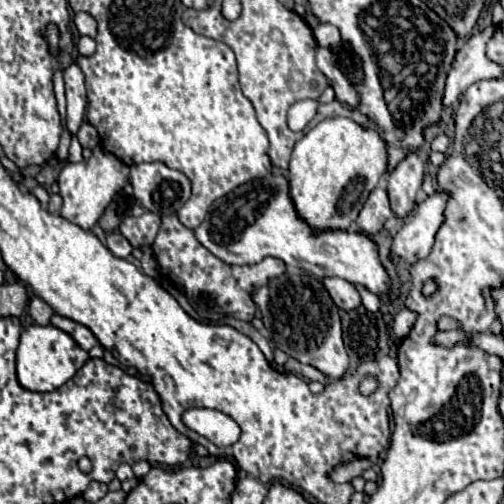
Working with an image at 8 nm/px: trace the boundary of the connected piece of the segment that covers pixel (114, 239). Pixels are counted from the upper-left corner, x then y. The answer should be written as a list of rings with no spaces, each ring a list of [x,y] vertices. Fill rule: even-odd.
[[[118,231],[108,233],[108,237],[106,237],[106,247],[108,247],[116,257],[122,257],[122,259],[130,257],[130,253],[132,253],[132,249],[134,249],[134,247],[130,247],[130,241],[128,241],[122,233],[118,233]]]

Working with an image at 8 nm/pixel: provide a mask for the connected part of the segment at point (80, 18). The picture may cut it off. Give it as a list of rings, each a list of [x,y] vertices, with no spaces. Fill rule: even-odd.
[[[76,13],[74,15],[74,25],[78,29],[80,35],[88,35],[88,37],[96,37],[96,21],[92,15],[88,13]]]

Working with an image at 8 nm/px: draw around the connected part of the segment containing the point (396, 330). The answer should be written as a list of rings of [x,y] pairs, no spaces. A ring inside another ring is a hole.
[[[410,309],[398,311],[398,313],[394,315],[394,327],[392,327],[392,333],[394,333],[398,339],[406,337],[406,335],[410,333],[412,325],[414,325],[414,319],[416,319],[414,311],[410,311]]]

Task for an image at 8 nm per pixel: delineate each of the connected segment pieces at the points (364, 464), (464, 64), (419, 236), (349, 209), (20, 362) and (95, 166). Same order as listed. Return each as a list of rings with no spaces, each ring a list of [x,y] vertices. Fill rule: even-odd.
[[[356,458],[354,461],[341,465],[330,472],[330,478],[336,484],[351,482],[352,478],[361,476],[362,471],[372,467],[369,459]]]
[[[486,27],[484,31],[478,31],[476,35],[470,35],[464,43],[460,43],[456,59],[446,79],[446,91],[444,91],[446,107],[452,103],[458,103],[458,97],[474,81],[502,75],[502,67],[492,63],[484,51],[492,33],[494,33],[494,27]]]
[[[436,191],[432,197],[426,197],[418,205],[412,219],[406,221],[392,239],[390,247],[392,261],[396,263],[404,261],[412,265],[430,253],[434,245],[434,235],[444,221],[442,215],[444,207],[446,207],[446,195],[442,191]]]
[[[346,117],[324,119],[292,149],[288,167],[290,197],[298,217],[316,233],[348,231],[384,173],[386,145],[376,129],[364,129]]]
[[[30,325],[20,335],[20,347],[16,351],[16,373],[20,385],[28,391],[48,393],[64,385],[86,361],[90,355],[74,343],[74,339],[54,325]]]
[[[100,145],[92,149],[92,157],[80,163],[68,163],[58,177],[60,195],[64,199],[62,205],[62,217],[70,223],[80,225],[82,229],[92,229],[94,223],[100,219],[112,197],[128,183],[130,169],[126,163],[122,163],[116,155],[110,155]]]

